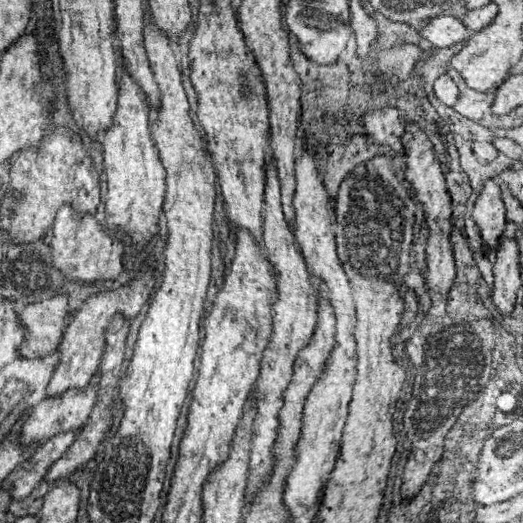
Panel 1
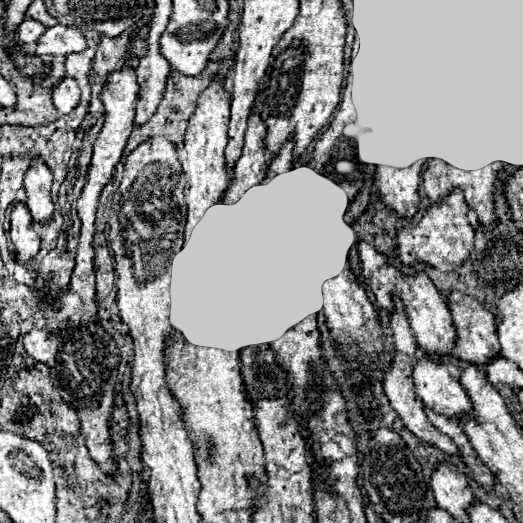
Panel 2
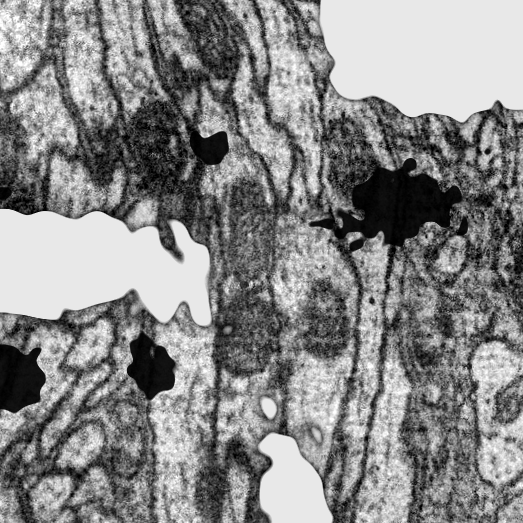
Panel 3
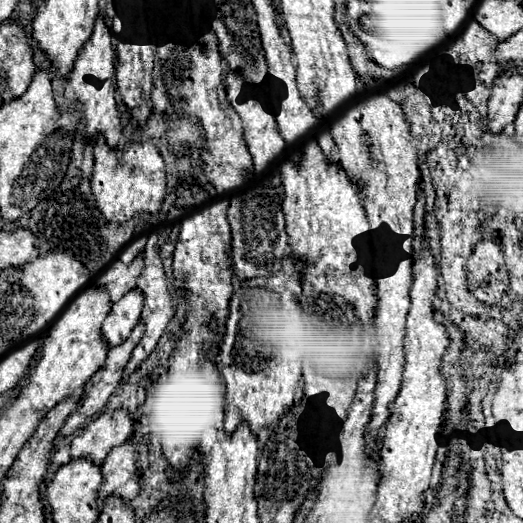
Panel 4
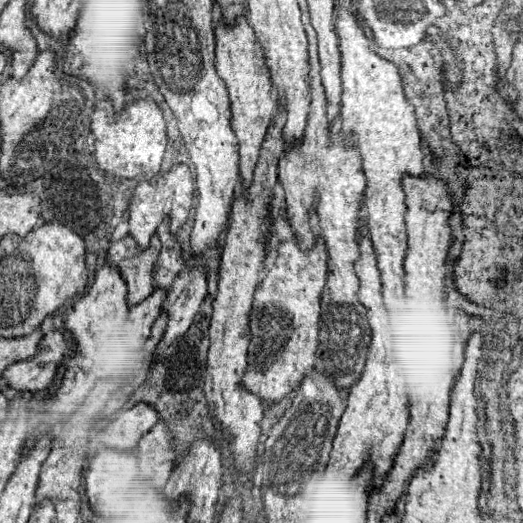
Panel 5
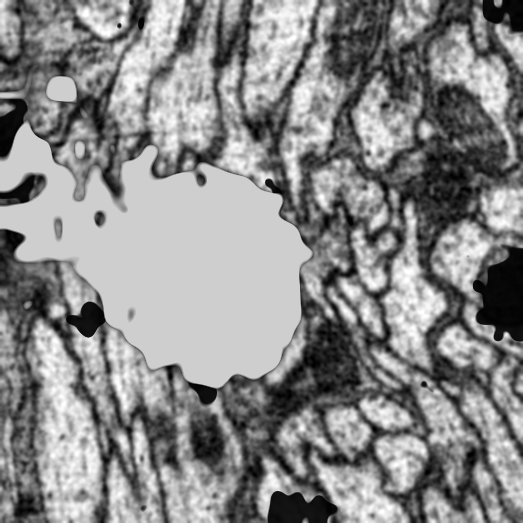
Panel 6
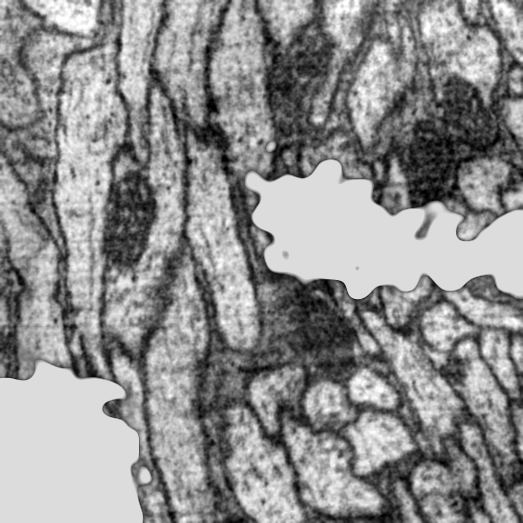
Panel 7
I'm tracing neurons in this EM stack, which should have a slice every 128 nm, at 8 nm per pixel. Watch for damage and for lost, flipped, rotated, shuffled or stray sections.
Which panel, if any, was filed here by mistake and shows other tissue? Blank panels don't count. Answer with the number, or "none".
none

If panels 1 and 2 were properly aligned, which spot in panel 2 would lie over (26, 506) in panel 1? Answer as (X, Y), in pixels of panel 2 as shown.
(499, 508)

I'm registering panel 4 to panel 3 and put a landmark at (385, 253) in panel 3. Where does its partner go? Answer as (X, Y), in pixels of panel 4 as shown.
(404, 273)

